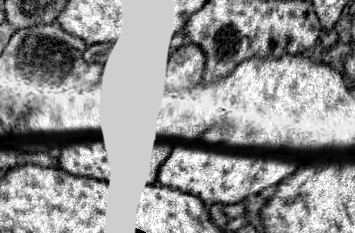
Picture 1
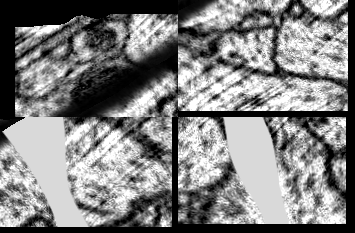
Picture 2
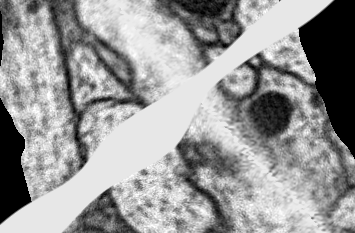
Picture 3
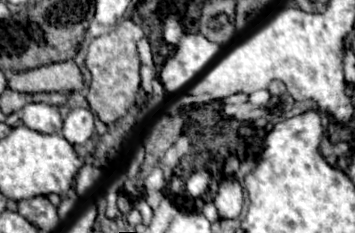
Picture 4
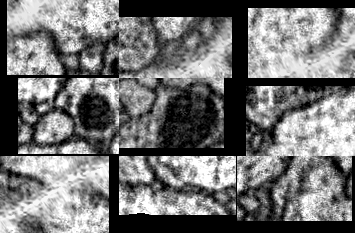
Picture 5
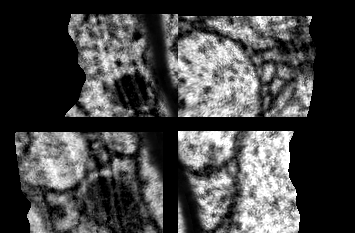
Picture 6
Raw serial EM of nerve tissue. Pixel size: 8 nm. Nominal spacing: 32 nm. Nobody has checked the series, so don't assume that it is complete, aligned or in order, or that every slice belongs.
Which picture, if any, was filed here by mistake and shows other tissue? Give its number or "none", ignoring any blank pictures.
4

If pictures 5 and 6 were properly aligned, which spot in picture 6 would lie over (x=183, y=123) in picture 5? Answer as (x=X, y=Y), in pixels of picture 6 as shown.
(x=111, y=214)

